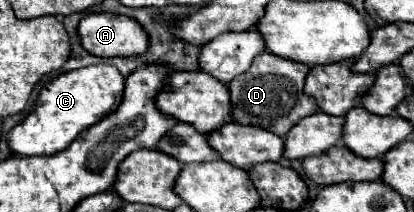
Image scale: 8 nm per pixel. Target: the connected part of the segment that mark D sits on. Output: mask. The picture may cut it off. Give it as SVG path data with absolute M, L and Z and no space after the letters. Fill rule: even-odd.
M261 52L253 60L251 68L245 74L235 76L227 86L231 96L233 122L245 126L259 126L263 130L271 130L277 136L285 136L291 126L295 126L301 118L317 112L315 100L303 92L307 72L309 68L305 64Z

